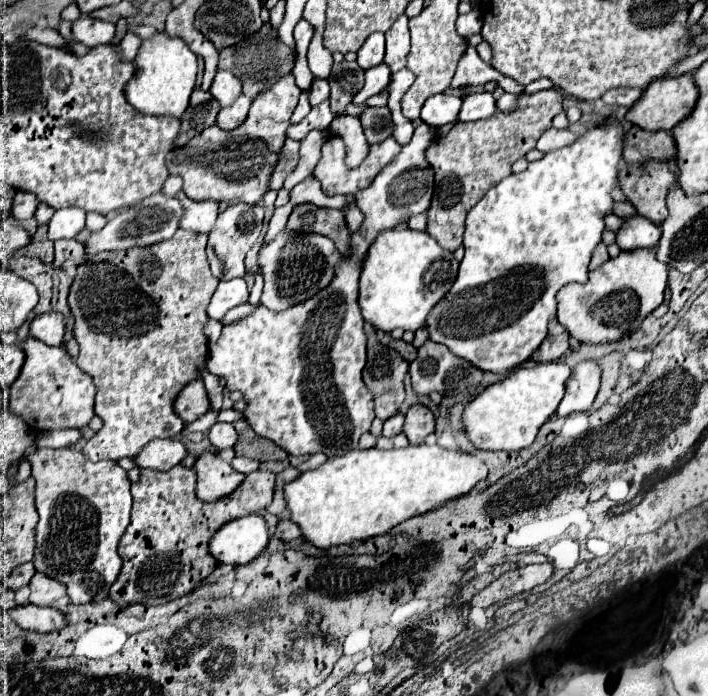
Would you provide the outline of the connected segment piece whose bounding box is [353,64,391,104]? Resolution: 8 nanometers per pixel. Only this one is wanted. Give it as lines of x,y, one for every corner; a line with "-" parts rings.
379,64
379,66
373,66
371,70
365,72
365,86
361,88
361,92
355,96
355,104
363,104
365,100
369,100
371,96
379,94
381,90
387,88
389,84
389,78
391,78
391,70
387,64

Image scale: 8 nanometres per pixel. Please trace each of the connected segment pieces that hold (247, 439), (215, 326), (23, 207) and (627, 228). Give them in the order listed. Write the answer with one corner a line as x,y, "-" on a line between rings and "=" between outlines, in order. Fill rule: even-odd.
235,424
235,430
239,434
239,438
235,442
235,456
247,456
247,458
253,458
259,462
285,460
289,456
275,442
257,436
253,432
253,428
249,428
249,424
=
209,320
209,322
207,322
205,336
209,338
209,342
211,342
211,344
219,340
219,336
221,336
221,328
223,328
223,324
221,324
221,322
217,322
217,320
=
17,192
15,202
13,202
13,216
17,220
29,220
35,214
37,204
39,202
35,200
35,196
31,196
27,192
=
641,216
625,220
623,228
617,232
617,244
625,252
633,252
639,248
655,248
659,244
661,230
659,226
643,220

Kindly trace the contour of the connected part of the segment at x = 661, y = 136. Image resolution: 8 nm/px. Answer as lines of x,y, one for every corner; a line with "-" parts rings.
633,126
625,136
623,158
627,164
643,164
647,160
667,160
675,162
675,138
667,130
647,132

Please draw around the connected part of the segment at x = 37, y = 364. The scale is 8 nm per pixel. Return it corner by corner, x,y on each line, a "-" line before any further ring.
35,338
17,342
25,350
25,364
19,378
9,390
11,412
23,416
23,420
33,430
59,430
59,428
83,428
95,416
93,404
97,388
93,378
79,370
75,360
67,354
63,346
53,348

